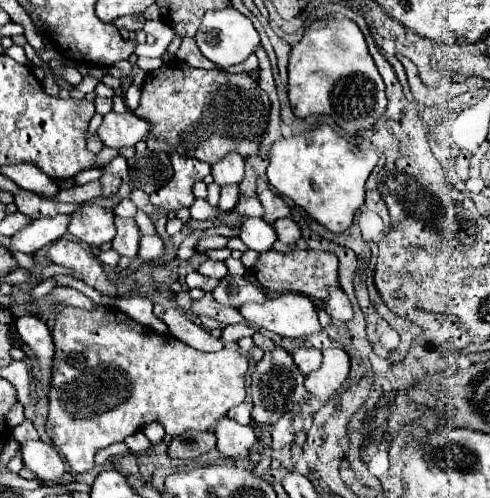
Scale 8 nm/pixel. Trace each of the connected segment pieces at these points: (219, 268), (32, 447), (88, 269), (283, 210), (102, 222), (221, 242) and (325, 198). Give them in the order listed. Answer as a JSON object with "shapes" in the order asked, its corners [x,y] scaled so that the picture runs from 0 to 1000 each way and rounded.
{"shapes":[[[[420,520],[420,524],[416,524],[408,536],[404,536],[404,548],[424,552],[424,556],[441,556],[441,560],[453,560],[453,556],[461,556],[465,540],[461,540],[461,528],[457,528],[457,524]]],[[[82,882],[45,890],[49,934],[86,966],[118,966],[135,950],[131,922],[118,914],[110,894]]],[[[118,480],[114,488],[102,492],[98,520],[106,528],[151,540],[155,560],[167,560],[171,568],[200,580],[204,588],[220,596],[237,596],[237,572],[216,556],[200,516],[184,500],[171,500],[167,492],[159,492],[155,484]]],[[[527,363],[527,400],[531,400],[531,408],[539,412],[539,440],[547,444],[547,448],[559,448],[563,440],[571,440],[571,436],[592,436],[592,420],[588,420],[588,412],[576,404],[576,396],[567,396],[567,392],[559,392],[555,384],[551,384],[551,376],[547,376],[547,367],[543,363]]],[[[180,412],[171,416],[167,432],[143,444],[139,464],[184,496],[204,496],[212,488],[224,488],[237,472],[233,432],[216,428],[204,412]]],[[[429,472],[429,476],[416,476],[416,480],[408,480],[404,484],[404,492],[400,492],[400,500],[412,508],[412,504],[420,504],[420,500],[453,500],[453,496],[461,496],[461,476],[453,476],[453,472]]],[[[661,247],[637,263],[563,283],[551,299],[543,355],[571,392],[612,412],[657,456],[698,468],[718,452],[727,424],[743,412],[743,371],[767,327],[771,311],[763,303],[735,303]]]]}

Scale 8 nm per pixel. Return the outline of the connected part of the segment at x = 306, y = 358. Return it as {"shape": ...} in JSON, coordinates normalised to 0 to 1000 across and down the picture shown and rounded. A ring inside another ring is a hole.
{"shape":[[[616,697],[616,701],[604,701],[596,709],[596,721],[608,733],[608,741],[616,745],[616,753],[629,753],[629,749],[637,749],[637,745],[645,745],[653,737],[657,709],[649,701],[624,701],[624,697]]]}

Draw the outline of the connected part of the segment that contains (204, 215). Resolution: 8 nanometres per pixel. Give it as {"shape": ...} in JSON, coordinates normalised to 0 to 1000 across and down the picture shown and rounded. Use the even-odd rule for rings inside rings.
{"shape":[[[400,400],[400,404],[392,408],[392,416],[388,416],[388,432],[392,432],[392,440],[416,444],[416,440],[441,436],[441,432],[445,432],[445,420],[441,420],[441,416],[429,416],[420,400]]]}

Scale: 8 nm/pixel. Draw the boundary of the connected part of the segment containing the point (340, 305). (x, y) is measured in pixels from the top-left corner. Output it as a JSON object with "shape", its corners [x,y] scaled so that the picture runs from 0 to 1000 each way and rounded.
{"shape":[[[694,576],[673,580],[673,596],[665,604],[665,624],[686,653],[698,653],[718,641],[718,612]]]}

